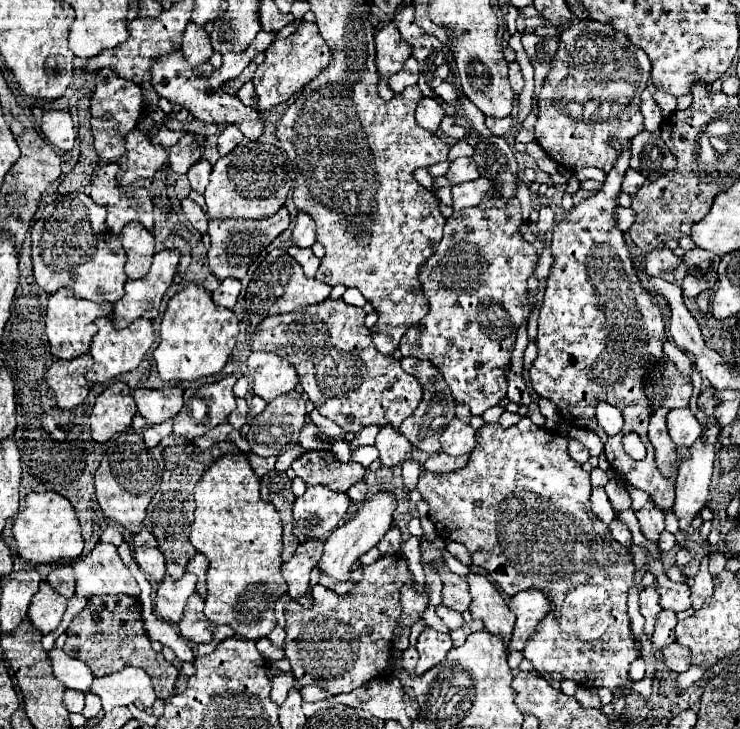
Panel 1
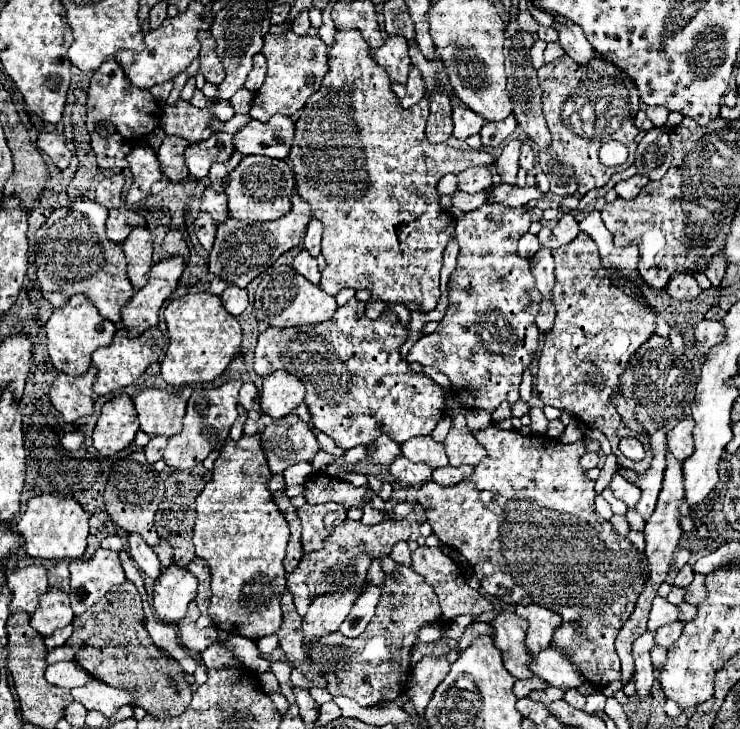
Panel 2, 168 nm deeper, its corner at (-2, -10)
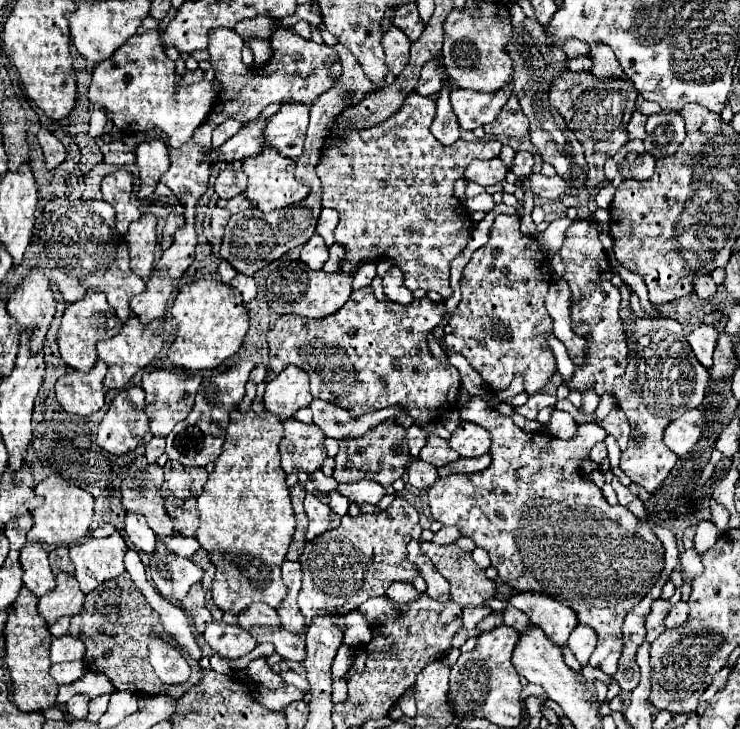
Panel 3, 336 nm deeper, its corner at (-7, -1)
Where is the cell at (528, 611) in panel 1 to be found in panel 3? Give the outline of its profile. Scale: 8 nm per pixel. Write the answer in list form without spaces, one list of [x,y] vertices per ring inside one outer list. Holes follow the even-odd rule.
[[[518,593],[510,599],[510,605],[526,613],[554,645],[564,645],[572,629],[578,625],[576,613],[570,607],[542,593]]]

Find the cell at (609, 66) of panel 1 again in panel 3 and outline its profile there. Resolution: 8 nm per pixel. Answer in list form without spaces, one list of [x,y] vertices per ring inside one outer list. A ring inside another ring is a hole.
[[[562,71],[550,87],[550,103],[564,117],[570,131],[584,147],[588,161],[588,187],[604,183],[604,161],[614,157],[628,143],[628,123],[634,113],[638,91],[628,79],[598,79],[590,71]]]

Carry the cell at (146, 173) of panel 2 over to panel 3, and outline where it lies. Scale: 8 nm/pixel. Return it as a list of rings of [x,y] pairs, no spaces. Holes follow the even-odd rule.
[[[148,141],[136,147],[136,165],[140,171],[140,191],[138,197],[148,197],[154,193],[154,185],[168,171],[168,147],[164,141]]]

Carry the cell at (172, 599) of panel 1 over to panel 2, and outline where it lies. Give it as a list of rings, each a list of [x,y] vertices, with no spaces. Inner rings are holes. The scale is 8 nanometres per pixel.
[[[171,564],[165,568],[153,586],[153,608],[157,616],[169,624],[185,618],[189,602],[197,594],[197,578],[187,570]]]

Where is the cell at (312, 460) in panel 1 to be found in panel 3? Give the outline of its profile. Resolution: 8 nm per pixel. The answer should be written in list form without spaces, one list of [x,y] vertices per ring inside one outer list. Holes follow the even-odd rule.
[[[362,479],[358,483],[338,485],[338,493],[348,497],[350,501],[356,501],[356,503],[372,503],[372,505],[376,505],[386,495],[386,489],[380,483],[374,483],[372,479]]]

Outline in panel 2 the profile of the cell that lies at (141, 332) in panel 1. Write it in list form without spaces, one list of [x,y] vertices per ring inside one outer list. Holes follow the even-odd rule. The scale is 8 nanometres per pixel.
[[[119,328],[117,334],[115,334],[115,338],[113,338],[113,342],[109,346],[97,348],[93,352],[93,364],[99,370],[97,380],[93,384],[93,390],[97,394],[111,394],[117,388],[133,384],[149,368],[149,364],[153,364],[159,358],[159,354],[163,350],[163,344],[165,344],[165,340],[163,340],[163,334],[161,334],[159,328],[149,328],[149,330],[145,330],[137,338],[129,338],[127,330]]]

